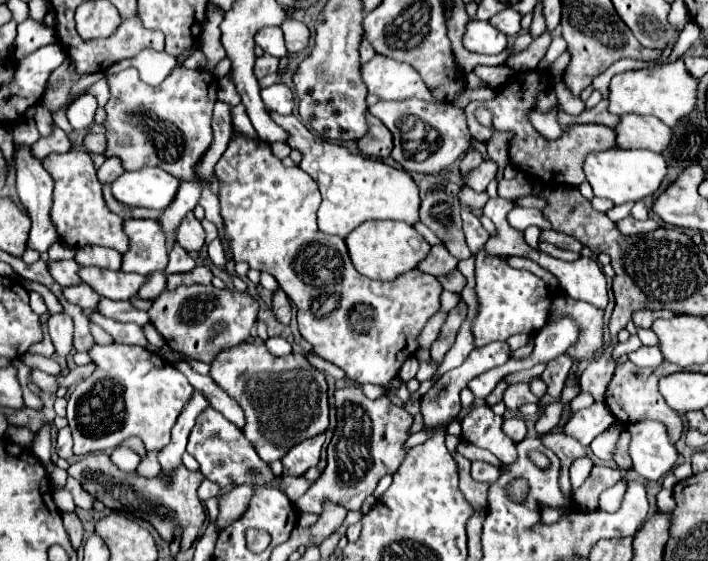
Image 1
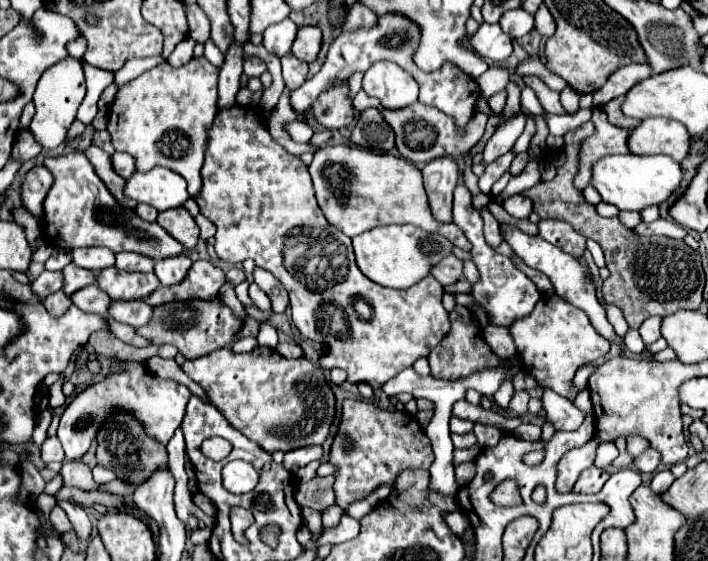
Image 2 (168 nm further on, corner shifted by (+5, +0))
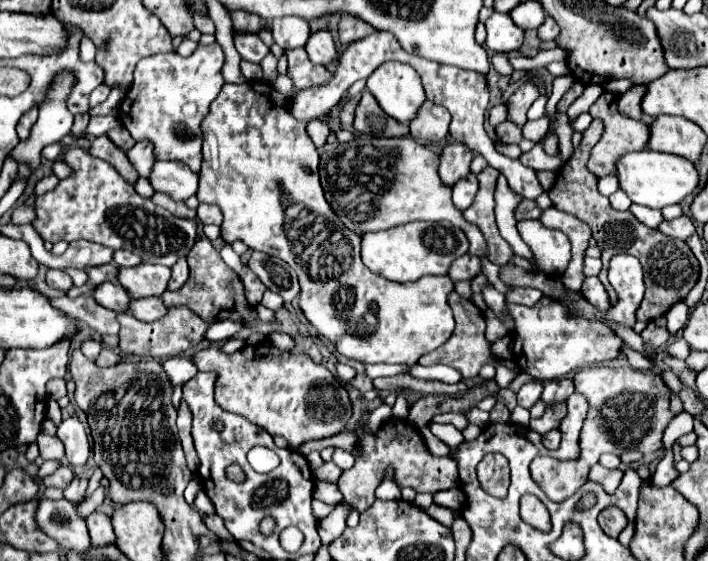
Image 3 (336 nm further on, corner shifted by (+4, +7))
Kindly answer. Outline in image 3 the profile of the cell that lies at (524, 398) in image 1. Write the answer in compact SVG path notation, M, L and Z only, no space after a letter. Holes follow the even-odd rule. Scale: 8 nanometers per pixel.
M530 381L526 385L522 385L522 389L518 391L518 405L524 409L530 409L542 395L542 383L540 381Z

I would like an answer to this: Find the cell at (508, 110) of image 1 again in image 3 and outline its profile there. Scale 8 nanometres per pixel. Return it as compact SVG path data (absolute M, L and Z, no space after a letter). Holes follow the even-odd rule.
M602 93L598 97L598 101L590 107L590 115L592 117L598 117L604 121L604 135L602 139L594 145L592 149L592 155L590 155L590 161L588 161L588 171L596 177L604 177L604 175L610 175L614 173L614 163L620 155L628 153L628 151L638 151L638 149L644 149L646 147L646 141L648 141L648 125L636 121L636 119L628 119L628 117L622 117L618 111L616 111L616 95L612 93Z

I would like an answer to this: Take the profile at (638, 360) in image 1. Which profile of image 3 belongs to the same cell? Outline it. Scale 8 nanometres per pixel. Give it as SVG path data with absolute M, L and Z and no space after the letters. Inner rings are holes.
M678 337L678 339L674 339L672 343L666 345L666 353L670 357L676 357L676 359L686 359L688 353L690 353L690 347L688 347L688 343L682 337Z

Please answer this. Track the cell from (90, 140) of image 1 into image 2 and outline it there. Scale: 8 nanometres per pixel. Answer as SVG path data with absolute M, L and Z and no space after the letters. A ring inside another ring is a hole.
M97 130L93 134L93 144L103 148L107 154L115 154L115 148L111 146L111 134L107 134L107 130Z

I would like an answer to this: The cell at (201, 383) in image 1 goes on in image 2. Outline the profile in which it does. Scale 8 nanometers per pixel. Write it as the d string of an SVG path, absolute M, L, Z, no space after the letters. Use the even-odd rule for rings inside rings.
M153 356L149 358L147 362L147 368L151 370L151 374L159 376L159 378L167 378L167 380L173 380L173 382L179 382L183 386L187 386L191 390L191 394L197 394L197 396L205 396L203 388L199 384L195 384L187 374L183 374L183 370L179 368L179 364L175 360L165 360L165 358L159 358L159 356Z

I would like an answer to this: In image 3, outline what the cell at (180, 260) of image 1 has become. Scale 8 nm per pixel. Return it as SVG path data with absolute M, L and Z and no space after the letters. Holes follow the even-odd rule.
M178 259L178 263L172 267L172 277L168 281L168 289L178 289L188 279L188 263L186 259Z

